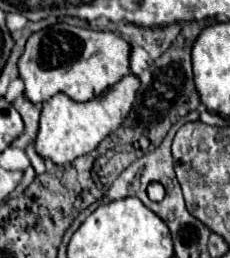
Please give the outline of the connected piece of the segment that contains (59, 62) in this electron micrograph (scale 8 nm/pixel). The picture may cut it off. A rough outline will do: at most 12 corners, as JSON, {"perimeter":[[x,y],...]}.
{"perimeter":[[58,23],[18,61],[34,105],[82,103],[130,75],[130,43]]}

